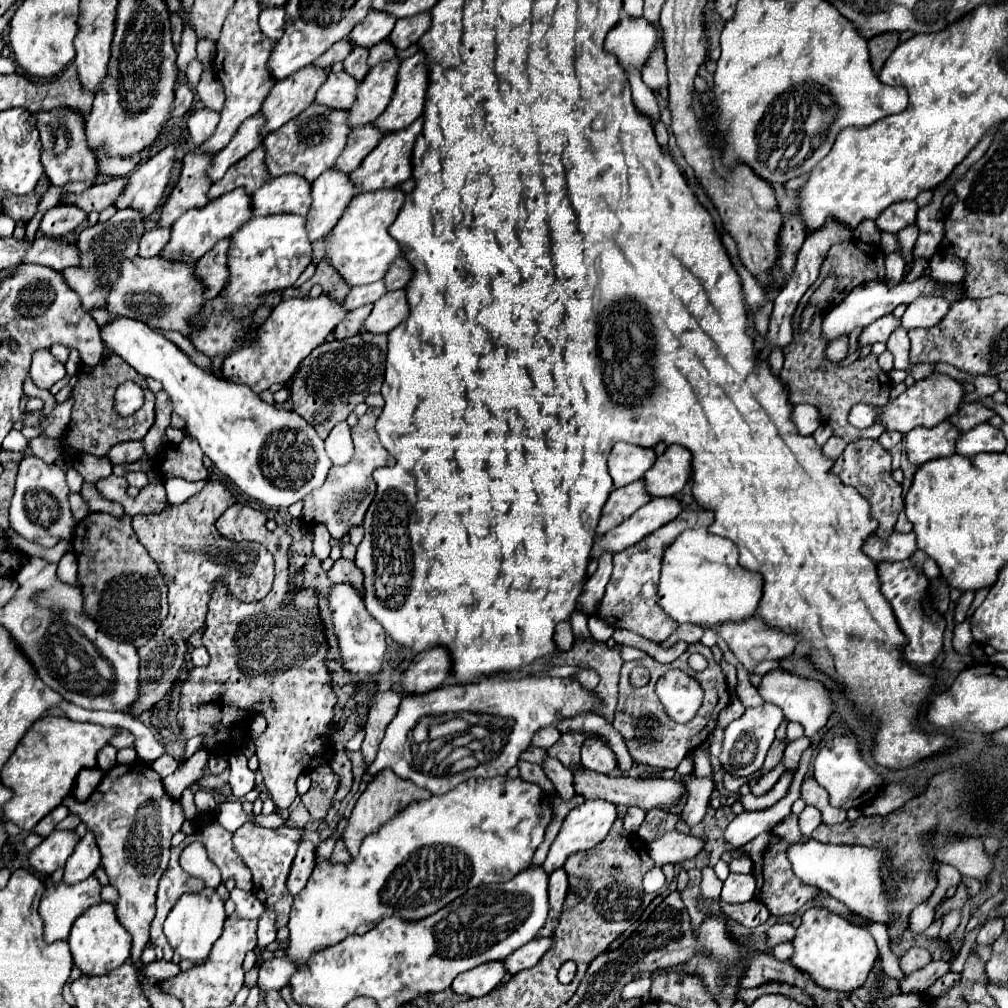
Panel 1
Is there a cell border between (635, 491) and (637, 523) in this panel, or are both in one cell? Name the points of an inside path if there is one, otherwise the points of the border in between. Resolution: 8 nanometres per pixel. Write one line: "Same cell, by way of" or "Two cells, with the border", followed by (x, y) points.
Two cells, with the border (598, 536), (602, 537), (610, 530), (616, 528), (616, 526), (622, 524), (624, 520), (635, 514), (636, 510), (645, 506), (651, 500), (651, 497)

